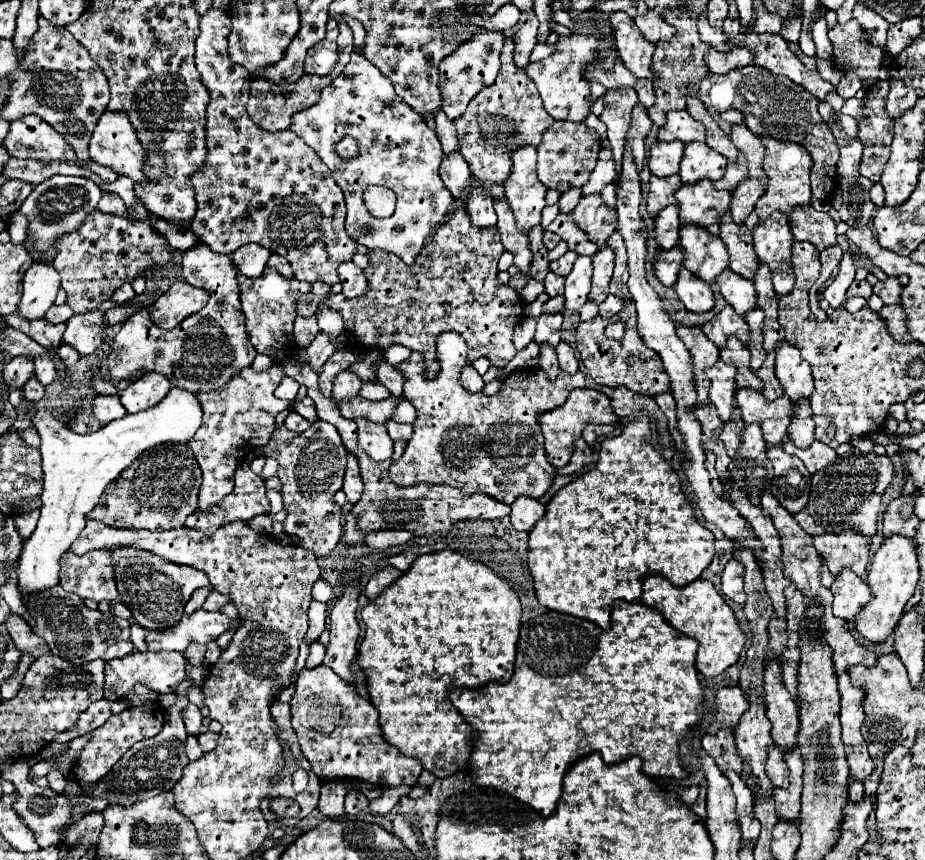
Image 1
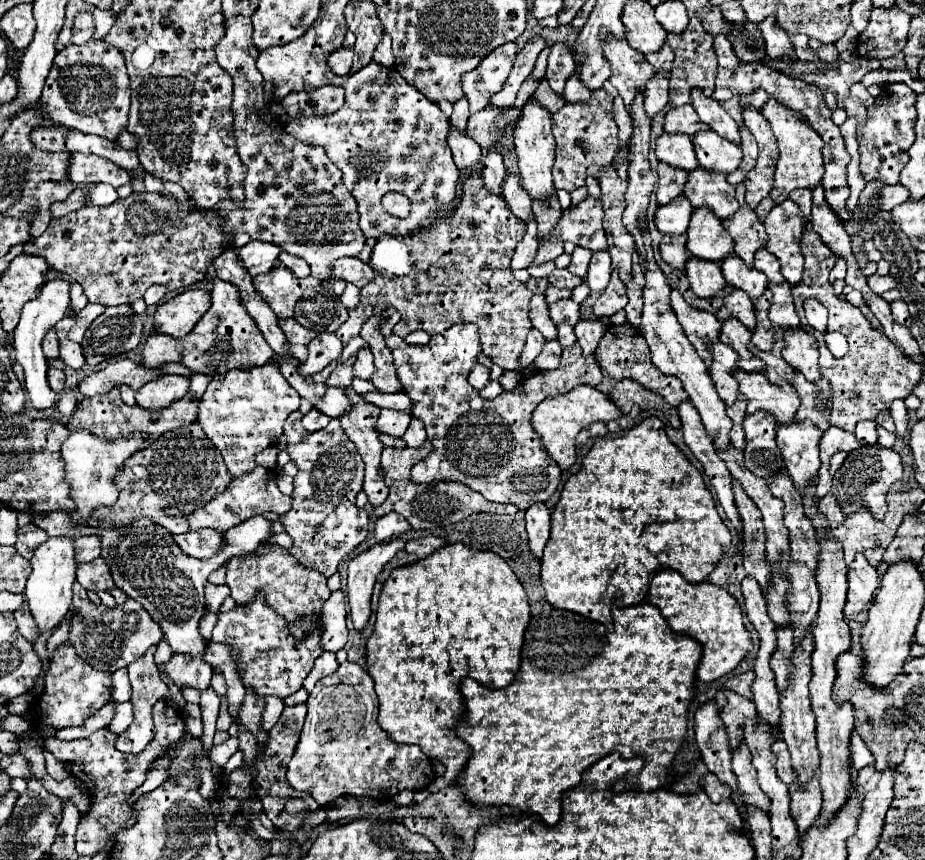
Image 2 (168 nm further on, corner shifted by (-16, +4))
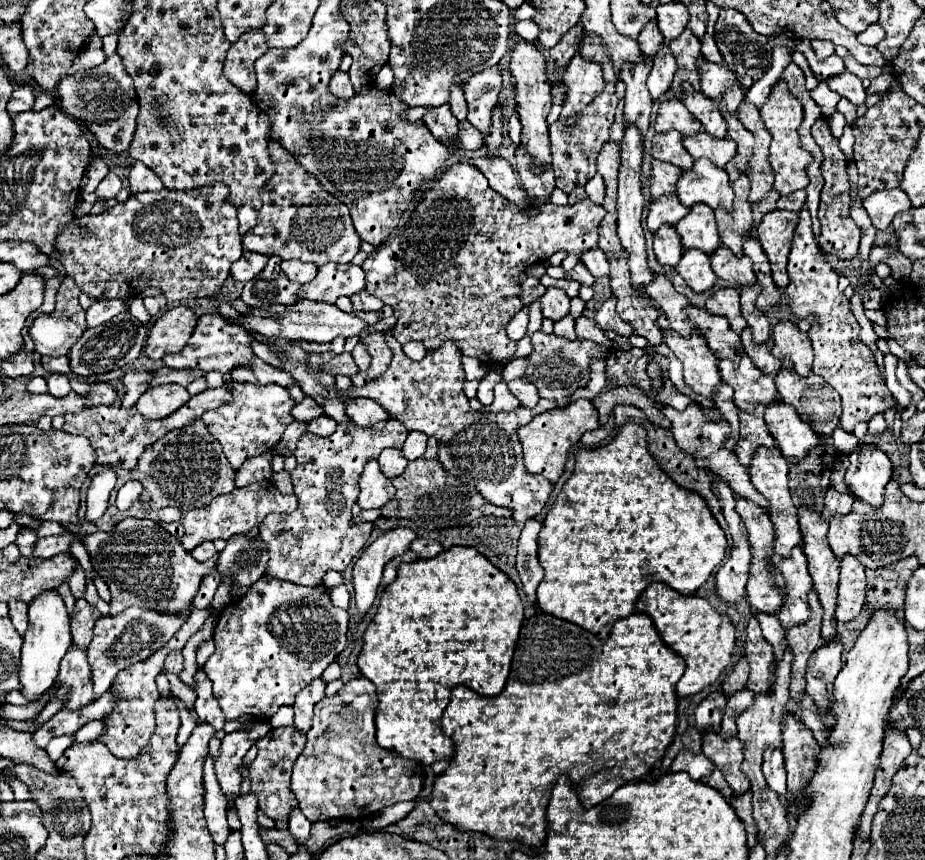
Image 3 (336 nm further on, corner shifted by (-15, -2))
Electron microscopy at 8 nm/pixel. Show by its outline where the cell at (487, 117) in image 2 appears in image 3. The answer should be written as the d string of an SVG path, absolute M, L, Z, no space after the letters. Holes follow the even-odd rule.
M467 120L459 122L459 144L467 152L475 152L483 148L483 134L479 134L479 130L473 128Z

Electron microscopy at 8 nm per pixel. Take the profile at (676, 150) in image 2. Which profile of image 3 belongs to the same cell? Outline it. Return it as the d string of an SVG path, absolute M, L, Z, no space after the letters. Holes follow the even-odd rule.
M675 130L665 132L665 134L655 134L653 146L651 146L651 156L661 162L671 162L679 166L681 170L691 170L693 158L689 152L683 148L683 136Z

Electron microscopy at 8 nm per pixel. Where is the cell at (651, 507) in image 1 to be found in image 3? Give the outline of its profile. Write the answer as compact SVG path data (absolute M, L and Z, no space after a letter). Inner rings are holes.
M629 422L609 444L579 448L575 470L545 516L539 534L539 564L545 576L537 586L537 606L547 614L587 628L603 640L611 634L617 620L635 612L635 602L649 584L663 582L677 592L693 594L707 582L727 550L725 532L707 508L707 502L661 470L647 446L645 428Z

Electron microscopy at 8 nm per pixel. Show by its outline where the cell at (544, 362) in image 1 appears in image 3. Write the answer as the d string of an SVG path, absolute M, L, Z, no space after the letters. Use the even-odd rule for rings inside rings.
M565 316L563 320L555 322L555 336L567 338L567 340L575 340L575 324L573 324L573 316Z

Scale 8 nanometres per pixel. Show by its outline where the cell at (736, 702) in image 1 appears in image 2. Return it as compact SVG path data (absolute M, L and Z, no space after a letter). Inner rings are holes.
M748 670L744 674L738 674L738 676L732 676L730 680L726 680L722 690L732 690L736 694L742 694L744 698L752 698L752 690L750 690L752 680L754 680L754 672Z

